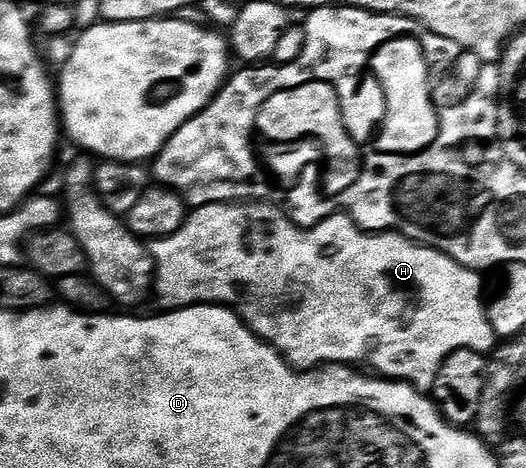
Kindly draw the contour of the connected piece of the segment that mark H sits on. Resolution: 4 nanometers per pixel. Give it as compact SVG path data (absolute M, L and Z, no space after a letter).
M268 201L230 202L206 204L195 208L173 235L164 239L153 239L150 250L154 260L154 295L160 298L161 308L179 309L197 305L219 305L227 307L239 315L240 320L265 343L276 348L285 360L296 369L315 369L325 365L360 365L365 363L377 376L401 383L408 383L418 391L431 392L438 369L450 353L458 349L470 349L488 353L497 346L498 337L488 320L486 295L481 272L472 271L449 255L443 255L435 247L425 247L413 243L399 233L373 233L362 231L356 226L355 218L329 214L307 229L287 219L280 211L275 211Z

